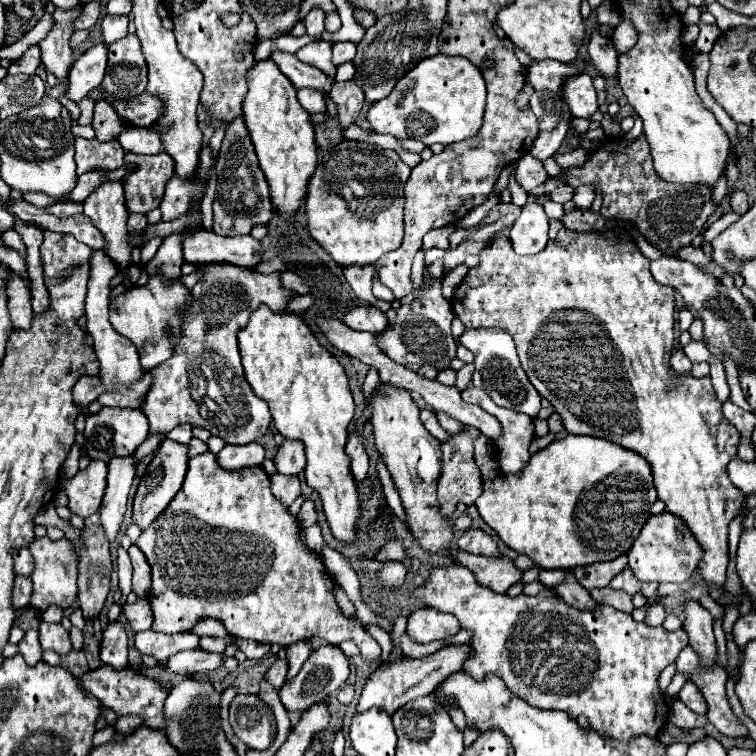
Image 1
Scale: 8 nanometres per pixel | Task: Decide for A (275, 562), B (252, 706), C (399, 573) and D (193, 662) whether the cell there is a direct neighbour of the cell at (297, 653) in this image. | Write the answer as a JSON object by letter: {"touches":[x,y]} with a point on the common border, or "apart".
{"A":{"touches":[298,640]},"B":"apart","C":"apart","D":"apart"}

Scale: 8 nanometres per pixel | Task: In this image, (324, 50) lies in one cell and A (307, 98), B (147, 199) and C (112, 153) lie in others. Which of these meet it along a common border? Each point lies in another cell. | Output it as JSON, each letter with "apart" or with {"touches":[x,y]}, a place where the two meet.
{"A":"apart","B":"apart","C":"apart"}

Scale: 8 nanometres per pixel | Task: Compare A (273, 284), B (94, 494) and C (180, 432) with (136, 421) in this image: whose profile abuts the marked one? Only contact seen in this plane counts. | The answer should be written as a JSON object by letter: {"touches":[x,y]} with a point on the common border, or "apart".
{"A":{"touches":[147,420]},"B":{"touches":[97,459]},"C":"apart"}

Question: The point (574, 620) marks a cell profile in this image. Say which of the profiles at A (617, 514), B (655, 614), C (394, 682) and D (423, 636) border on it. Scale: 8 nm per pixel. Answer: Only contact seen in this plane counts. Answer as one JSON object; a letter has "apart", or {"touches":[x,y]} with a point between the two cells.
{"A":"apart","B":{"touches":[651,625]},"C":{"touches":[468,656]},"D":{"touches":[446,612]}}

